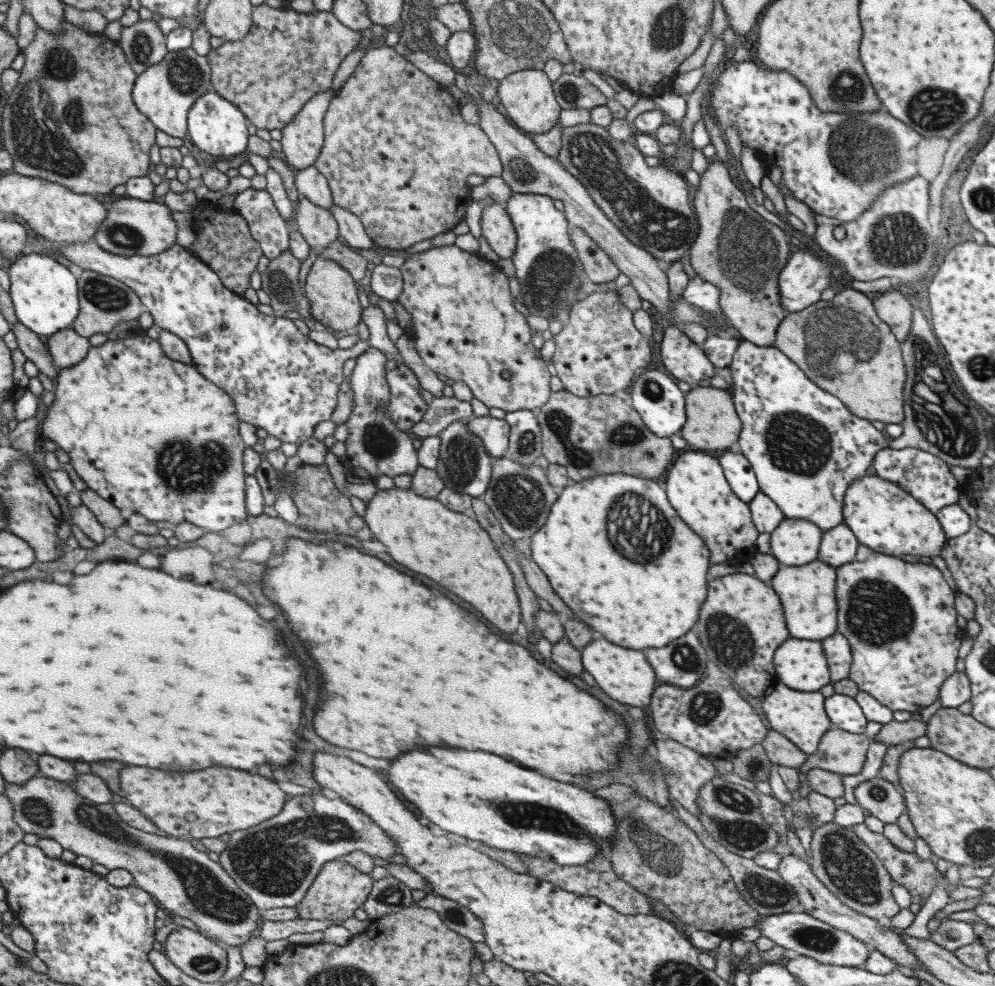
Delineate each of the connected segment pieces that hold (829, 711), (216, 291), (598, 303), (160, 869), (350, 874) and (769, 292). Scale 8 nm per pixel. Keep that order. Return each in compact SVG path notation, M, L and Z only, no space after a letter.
M835 694L824 699L824 711L833 728L853 734L861 734L868 721L854 697Z
M93 240L60 247L59 252L82 270L114 278L134 291L153 317L152 324L180 338L186 344L197 372L231 397L238 420L263 428L281 443L301 444L312 436L313 427L318 422L329 420L337 402L335 394L344 378L341 373L343 362L369 348L368 342L361 339L347 349L332 350L301 334L292 320L260 314L255 305L225 288L204 262L177 243L153 256L128 257L105 252Z
M615 291L593 292L589 296L583 298L579 297L577 303L568 309L568 313L563 316L563 325L557 334L553 337L554 353L550 358L551 366L555 370L555 376L562 382L563 389L575 396L587 397L591 395L612 395L615 390L627 391L634 376L641 374L648 369L649 362L651 362L651 352L649 351L649 343L646 336L642 335L632 324L632 312L621 304L618 294Z
M43 776L31 777L22 785L5 784L4 796L12 805L14 823L27 834L55 840L62 849L73 851L76 856L86 856L93 864L101 864L107 870L123 869L132 876L132 884L148 892L167 913L191 920L199 933L218 942L223 948L238 946L251 938L251 932L259 928L260 910L249 900L235 881L211 861L207 853L196 850L189 840L179 840L169 835L146 833L125 824L114 811L111 803L95 803L74 792L71 784L63 784Z
M341 858L329 861L322 865L303 898L294 906L298 912L298 918L301 917L305 920L329 918L332 924L341 925L343 920L351 917L353 911L365 902L365 898L371 890L372 881L370 875L359 872Z
M718 159L709 160L693 192L698 231L687 250L689 266L701 280L719 289L720 311L743 340L773 346L777 325L787 315L780 305L776 280L794 248L787 244L783 229L749 208Z

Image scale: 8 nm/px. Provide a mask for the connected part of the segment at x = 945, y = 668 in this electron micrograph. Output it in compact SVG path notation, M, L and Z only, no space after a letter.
M863 545L857 546L853 561L836 567L835 572L837 574L835 576L837 580L835 580L834 592L835 600L837 600L836 631L847 639L851 652L851 665L847 678L857 685L859 691L868 692L877 702L885 705L893 712L895 710L905 710L905 712L909 713L919 712L922 708L933 704L943 681L955 672L955 661L958 657L959 644L965 634L964 630L957 627L957 620L955 619L957 618L957 613L954 607L955 595L953 590L947 586L947 582L943 580L941 572L933 565L909 564L909 562L903 562L899 557L883 555Z

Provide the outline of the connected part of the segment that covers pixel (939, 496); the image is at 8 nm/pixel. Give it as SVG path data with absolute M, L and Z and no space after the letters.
M887 447L874 454L871 466L873 466L876 476L904 489L933 515L944 506L955 504L958 501L960 484L952 475L949 465L930 452L916 448Z

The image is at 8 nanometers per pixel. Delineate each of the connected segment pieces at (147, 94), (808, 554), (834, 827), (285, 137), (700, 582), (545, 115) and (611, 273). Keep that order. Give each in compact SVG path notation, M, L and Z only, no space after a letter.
M190 47L166 52L160 62L147 66L136 76L131 91L132 102L156 130L182 139L186 133L187 112L199 96L212 90L208 74L208 60L197 56Z
M784 519L769 533L770 555L781 566L801 566L816 560L821 530L809 521Z
M831 822L815 828L811 835L808 860L811 872L817 880L847 908L881 922L898 913L900 908L891 894L893 882L889 873L877 855L865 846L850 827Z
M318 92L281 131L281 152L296 172L315 163L323 144L323 116L334 92Z
M625 473L593 476L593 478L587 478L587 480L581 480L581 482L575 482L567 488L563 488L561 494L557 496L557 500L553 502L545 524L531 536L531 558L545 572L549 584L553 586L553 592L557 596L561 596L561 600L567 600L565 604L579 618L583 618L581 622L589 624L605 640L609 640L613 644L621 644L623 648L633 648L633 650L667 646L671 640L683 636L697 622L697 612L699 612L701 602L705 600L705 592L707 592L705 574L707 574L707 568L711 564L709 552L703 544L703 540L679 520L679 516L673 512L673 508L669 506L667 498L665 498L665 490L659 488L659 484L653 480L641 480L635 476L625 476Z
M523 70L510 73L499 81L496 94L511 124L527 135L547 132L556 124L561 108L555 101L551 82L540 70Z
M569 226L570 240L576 250L581 269L590 280L592 286L614 280L620 274L607 253L584 233L581 227Z

